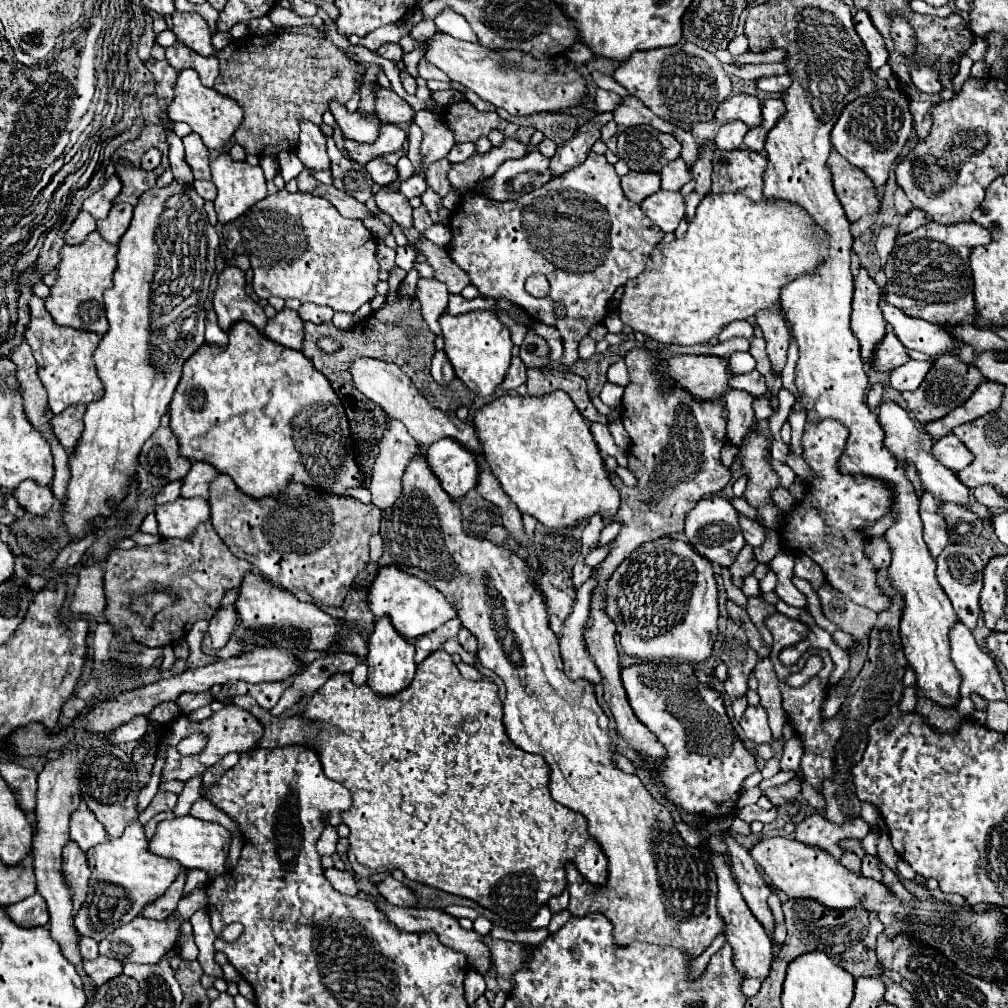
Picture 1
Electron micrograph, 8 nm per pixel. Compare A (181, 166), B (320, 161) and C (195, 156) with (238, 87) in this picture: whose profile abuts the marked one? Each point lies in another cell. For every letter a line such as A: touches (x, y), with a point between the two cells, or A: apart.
A: apart
B: touches (299, 131)
C: apart

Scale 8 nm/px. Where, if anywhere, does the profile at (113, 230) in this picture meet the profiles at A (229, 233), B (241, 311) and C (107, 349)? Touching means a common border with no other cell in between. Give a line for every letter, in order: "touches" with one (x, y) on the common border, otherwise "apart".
A: apart
B: apart
C: touches (127, 227)

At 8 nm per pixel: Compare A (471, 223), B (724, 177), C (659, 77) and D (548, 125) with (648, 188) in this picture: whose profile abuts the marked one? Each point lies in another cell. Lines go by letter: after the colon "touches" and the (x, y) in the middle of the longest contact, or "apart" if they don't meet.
A: touches (626, 194)
B: apart
C: apart
D: apart

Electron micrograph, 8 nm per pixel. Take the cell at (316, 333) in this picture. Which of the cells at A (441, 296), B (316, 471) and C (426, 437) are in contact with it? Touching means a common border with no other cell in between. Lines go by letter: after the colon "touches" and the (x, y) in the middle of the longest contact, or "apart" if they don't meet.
A: touches (423, 317)
B: touches (343, 408)
C: touches (401, 370)

